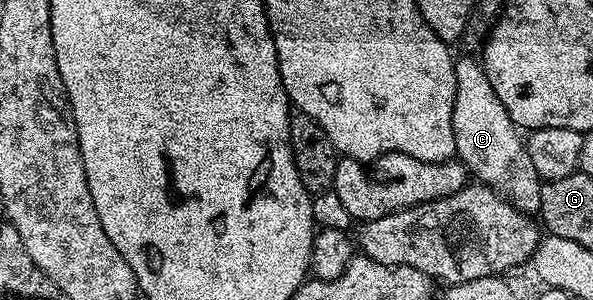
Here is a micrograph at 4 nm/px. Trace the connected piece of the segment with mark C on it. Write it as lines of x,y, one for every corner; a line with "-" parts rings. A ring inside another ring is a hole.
462,56
454,60
456,91
452,129
455,133
456,158
478,182
500,192
525,214
538,214
543,181
538,177
526,151
522,134
517,124
511,121
499,97
496,97
484,66
478,60
475,62
474,56

